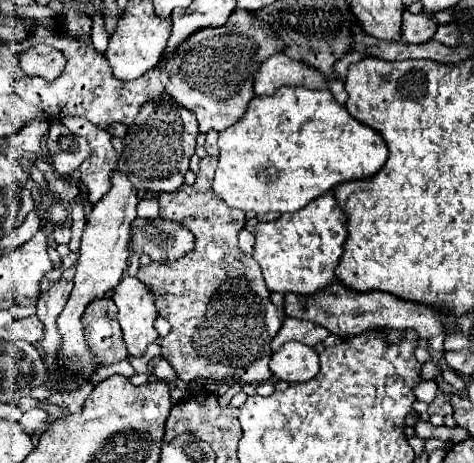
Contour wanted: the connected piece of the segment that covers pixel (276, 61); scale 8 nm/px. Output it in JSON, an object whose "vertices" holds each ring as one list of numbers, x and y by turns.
{"vertices":[[273,54,261,62,257,74,253,76,255,96,271,96,281,86,305,86,305,88,325,88,325,78,315,70,283,54]]}

